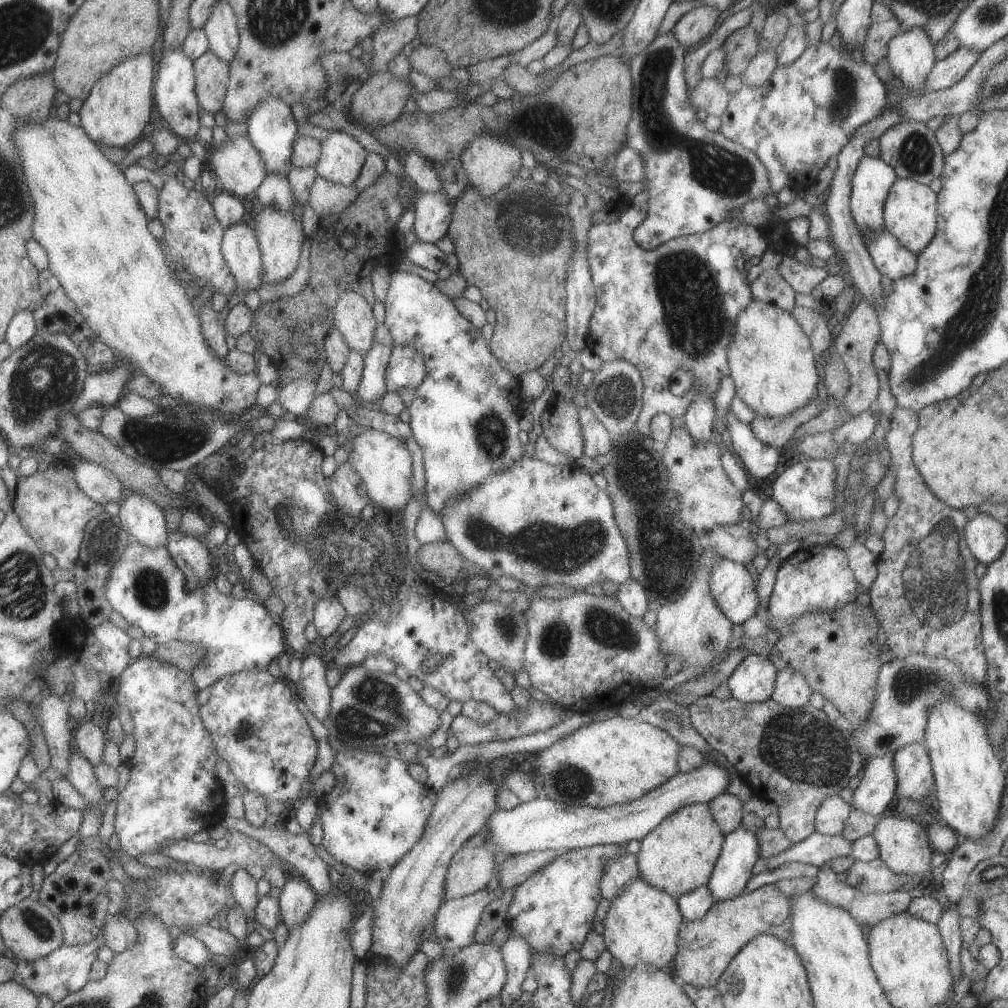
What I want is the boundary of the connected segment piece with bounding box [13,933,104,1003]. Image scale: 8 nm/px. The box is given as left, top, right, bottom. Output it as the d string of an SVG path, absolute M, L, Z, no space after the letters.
M103 933L100 937L94 938L88 944L76 945L69 947L63 945L58 950L54 950L49 956L44 956L36 962L17 963L17 974L14 974L13 981L28 988L36 998L47 996L54 1003L60 1002L70 993L82 990L83 986L89 981L89 974L92 964L97 959L98 950L103 946Z

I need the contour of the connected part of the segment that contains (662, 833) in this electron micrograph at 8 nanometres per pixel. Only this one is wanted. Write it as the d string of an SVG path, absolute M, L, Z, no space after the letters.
M708 803L684 806L682 810L666 816L641 840L640 850L637 852L640 878L650 886L675 897L706 886L720 858L724 839Z

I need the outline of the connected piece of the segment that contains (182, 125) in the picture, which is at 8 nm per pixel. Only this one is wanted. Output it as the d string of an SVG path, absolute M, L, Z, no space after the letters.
M168 48L161 54L158 65L158 76L154 82L156 108L170 131L187 141L195 140L200 130L200 104L196 96L196 76L194 62L180 48Z

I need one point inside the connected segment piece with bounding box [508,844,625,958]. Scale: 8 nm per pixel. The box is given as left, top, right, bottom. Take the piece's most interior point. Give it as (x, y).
(553, 910)

